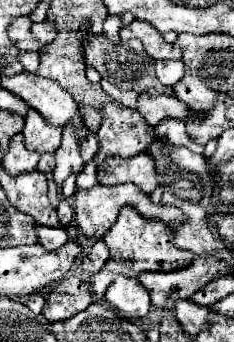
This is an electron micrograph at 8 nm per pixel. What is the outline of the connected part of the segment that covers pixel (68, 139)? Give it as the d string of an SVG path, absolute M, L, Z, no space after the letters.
M73 124L63 126L63 142L55 152L55 158L57 166L53 170L53 180L57 186L61 186L69 174L79 174L83 170L85 164L81 160L81 146Z

